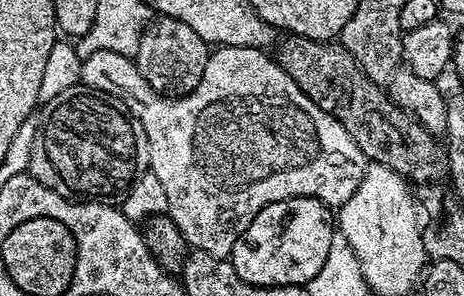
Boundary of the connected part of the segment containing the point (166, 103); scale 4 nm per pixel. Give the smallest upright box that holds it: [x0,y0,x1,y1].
[80,45,368,258]

